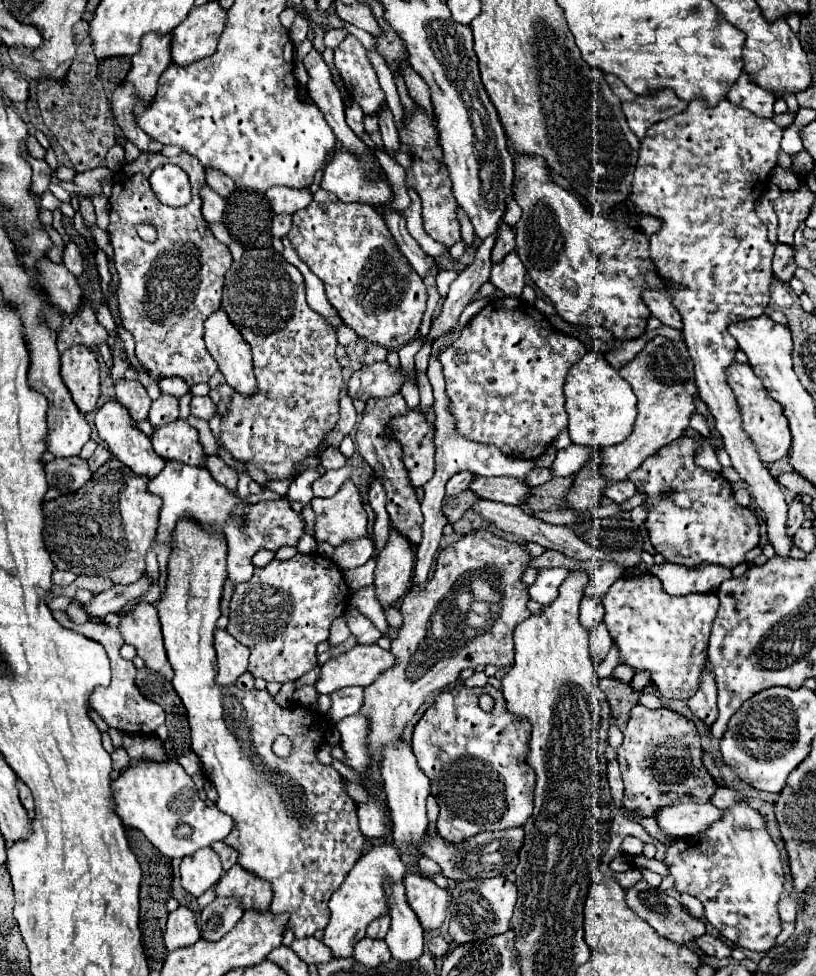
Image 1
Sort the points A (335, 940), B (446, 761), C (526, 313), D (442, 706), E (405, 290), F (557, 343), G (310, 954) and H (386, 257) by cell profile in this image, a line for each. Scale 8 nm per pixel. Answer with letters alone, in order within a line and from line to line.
A
B D
C F
E H
G

